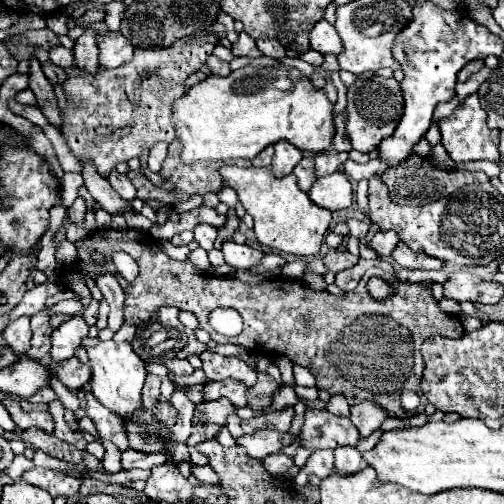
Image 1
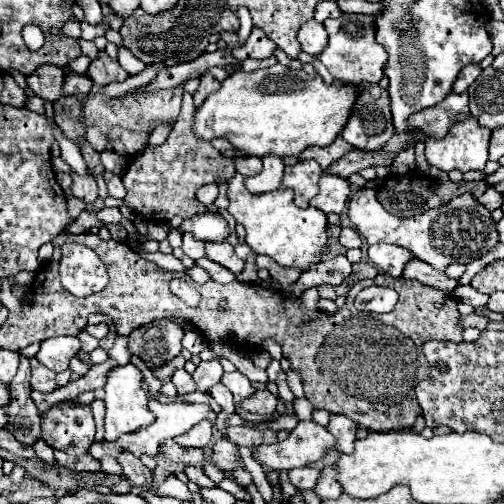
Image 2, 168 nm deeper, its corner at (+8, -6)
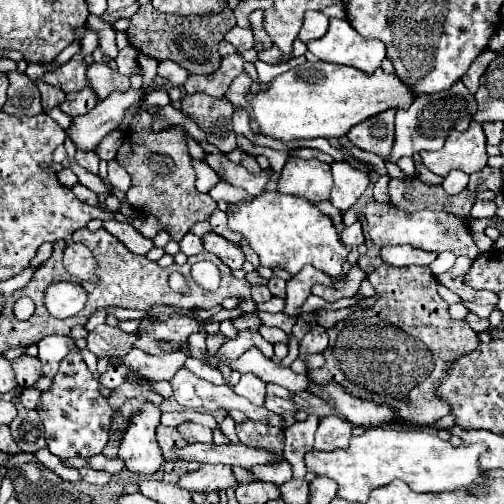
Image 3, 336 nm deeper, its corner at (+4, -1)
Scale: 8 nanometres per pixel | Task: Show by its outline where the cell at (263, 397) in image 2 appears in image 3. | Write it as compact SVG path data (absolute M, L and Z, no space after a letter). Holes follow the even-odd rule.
M272 394L266 396L266 404L264 406L268 410L272 410L272 412L278 412L278 414L284 414L286 410L294 410L294 404L290 400L284 400L284 398L278 398L278 396L272 396Z

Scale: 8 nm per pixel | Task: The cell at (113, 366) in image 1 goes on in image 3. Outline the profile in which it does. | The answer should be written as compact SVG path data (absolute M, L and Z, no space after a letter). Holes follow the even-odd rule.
M146 404L140 414L134 414L124 440L118 450L118 458L124 460L132 474L154 474L162 468L164 456L156 442L156 426L160 424L160 408Z

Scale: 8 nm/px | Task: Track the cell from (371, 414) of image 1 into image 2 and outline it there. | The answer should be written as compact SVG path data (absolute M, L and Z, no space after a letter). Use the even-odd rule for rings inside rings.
M332 415L330 423L328 423L328 429L338 439L336 449L340 453L352 453L354 451L354 441L356 441L358 425L352 419L348 419L346 415Z

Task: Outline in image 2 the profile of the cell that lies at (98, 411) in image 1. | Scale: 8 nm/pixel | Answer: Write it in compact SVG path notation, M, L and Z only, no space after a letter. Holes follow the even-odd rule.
M120 451L116 459L118 459L118 463L120 463L124 475L132 481L132 485L140 485L140 487L144 487L144 485L150 483L152 473L150 473L148 467L144 467L144 465L140 463L140 459L138 459L136 455L132 457L130 451Z

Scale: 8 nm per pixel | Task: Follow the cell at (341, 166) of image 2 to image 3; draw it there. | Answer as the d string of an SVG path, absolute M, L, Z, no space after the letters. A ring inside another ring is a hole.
M454 82L448 90L434 94L420 94L408 110L396 112L396 142L392 146L392 156L388 160L396 162L402 156L412 156L422 150L440 150L444 140L452 130L464 132L476 112L476 98L470 94L462 82Z

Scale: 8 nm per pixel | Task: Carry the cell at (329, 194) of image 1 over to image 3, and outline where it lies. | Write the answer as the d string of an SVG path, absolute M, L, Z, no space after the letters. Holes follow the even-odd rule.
M334 162L332 174L334 174L334 188L330 194L330 202L340 212L346 212L350 206L358 202L358 198L370 186L370 172L358 170L348 162Z

